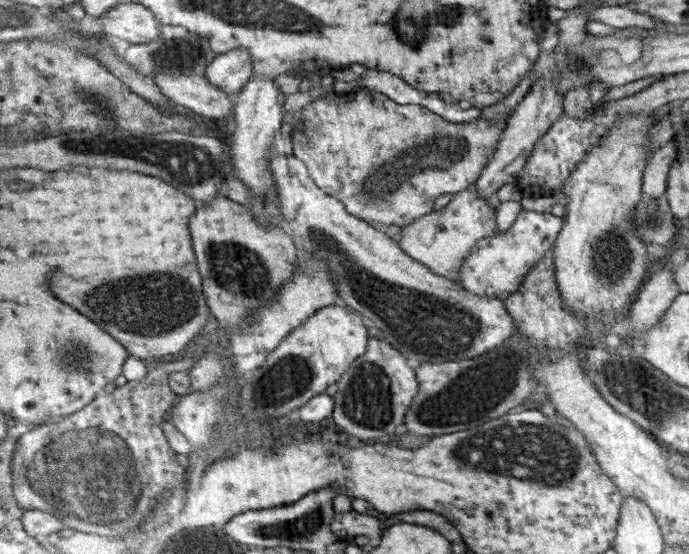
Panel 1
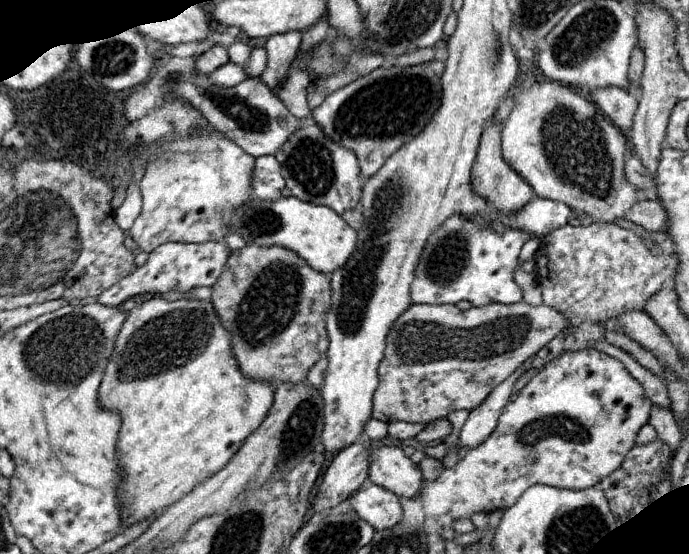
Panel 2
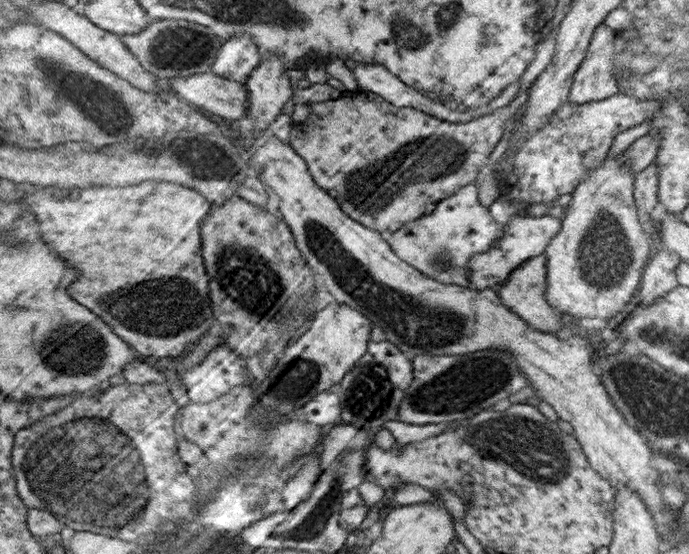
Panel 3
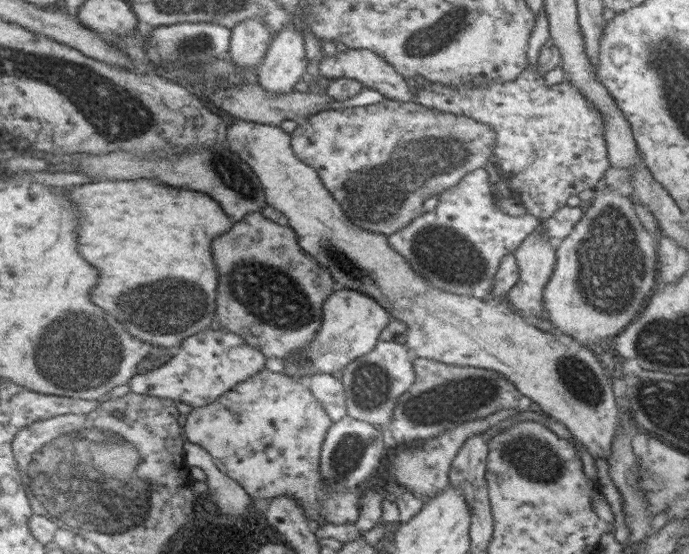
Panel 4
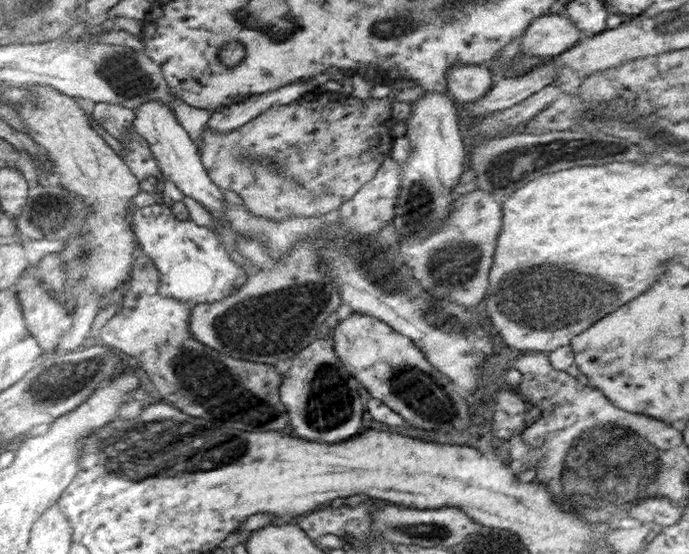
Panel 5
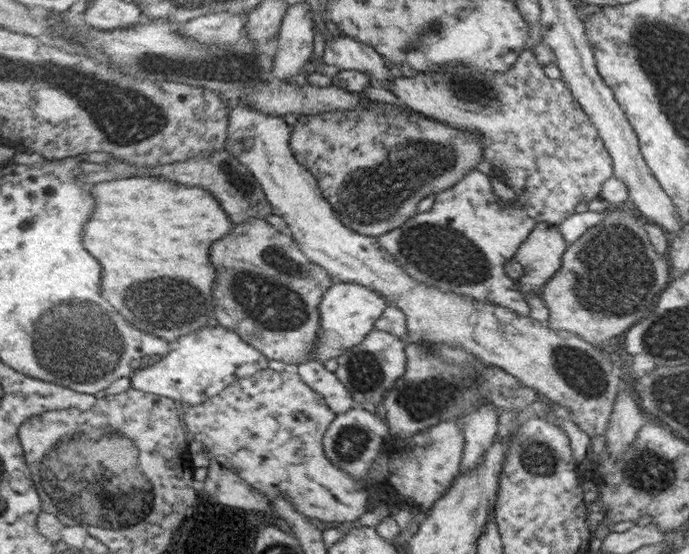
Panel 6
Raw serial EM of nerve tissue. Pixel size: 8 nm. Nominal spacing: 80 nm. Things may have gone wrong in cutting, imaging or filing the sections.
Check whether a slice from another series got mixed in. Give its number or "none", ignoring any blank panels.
none

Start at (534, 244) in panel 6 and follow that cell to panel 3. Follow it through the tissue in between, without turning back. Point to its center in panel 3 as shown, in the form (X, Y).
(524, 292)

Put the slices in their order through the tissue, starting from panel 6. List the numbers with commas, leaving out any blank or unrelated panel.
6, 4, 2, 3, 1, 5

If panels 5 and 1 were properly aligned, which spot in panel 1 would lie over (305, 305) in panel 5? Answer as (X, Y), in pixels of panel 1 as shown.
(387, 304)

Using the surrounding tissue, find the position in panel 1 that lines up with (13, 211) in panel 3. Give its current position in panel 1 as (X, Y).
(2, 198)

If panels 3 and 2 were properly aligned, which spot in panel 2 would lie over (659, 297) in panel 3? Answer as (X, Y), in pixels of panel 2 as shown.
(594, 81)

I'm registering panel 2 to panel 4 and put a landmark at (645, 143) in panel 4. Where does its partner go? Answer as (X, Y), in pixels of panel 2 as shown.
(670, 226)

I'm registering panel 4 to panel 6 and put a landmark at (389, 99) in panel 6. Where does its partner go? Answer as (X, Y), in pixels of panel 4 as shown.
(396, 102)

